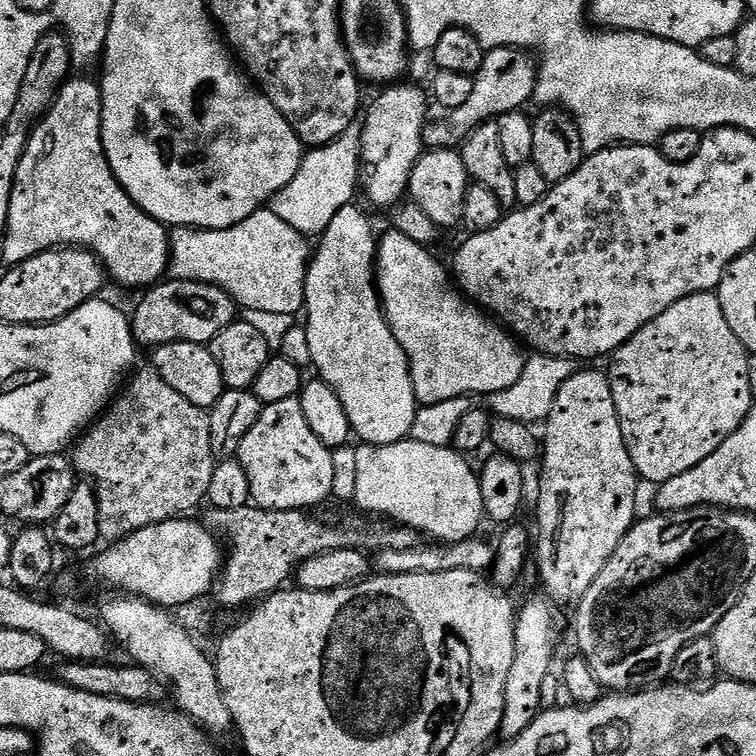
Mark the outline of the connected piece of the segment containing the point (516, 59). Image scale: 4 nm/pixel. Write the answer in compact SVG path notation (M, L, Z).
M494 48L484 53L482 70L474 78L470 98L462 106L449 111L437 124L429 123L424 129L424 143L429 149L459 149L476 128L495 121L497 116L521 111L527 100L536 94L538 64L527 51L519 48Z

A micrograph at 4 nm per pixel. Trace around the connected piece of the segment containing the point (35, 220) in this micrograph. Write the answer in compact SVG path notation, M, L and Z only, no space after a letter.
M69 79L56 96L51 110L37 124L18 166L10 198L8 231L3 233L5 265L15 266L40 252L71 246L96 255L104 271L124 288L151 289L165 279L170 268L170 232L159 220L146 214L126 194L110 170L102 146L102 94L93 80Z

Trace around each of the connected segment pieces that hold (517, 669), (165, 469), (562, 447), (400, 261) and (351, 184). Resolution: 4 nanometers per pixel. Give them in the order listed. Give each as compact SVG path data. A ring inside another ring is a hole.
M547 599L532 600L525 608L519 609L516 617L516 637L514 638L514 666L510 668L510 678L506 678L506 706L502 714L499 735L505 741L518 738L526 726L538 718L544 704L544 683L552 672L552 659L556 656L556 612Z
M154 370L148 372L137 371L135 375L127 381L126 387L113 399L110 407L79 437L78 443L71 449L70 459L72 467L85 481L91 483L96 489L96 497L98 498L98 524L100 526L100 538L104 542L115 542L125 540L130 534L134 534L138 530L142 530L146 526L154 526L161 524L167 520L187 517L201 503L202 505L208 499L208 491L210 490L210 478L214 478L214 470L218 463L218 457L212 453L212 443L210 442L210 422L211 415L205 409L194 406L194 402L190 402L190 398L182 398L182 394L178 394L178 390L174 390L174 386L170 386L163 380Z
M573 371L543 428L544 477L536 500L536 524L541 536L534 544L534 568L536 564L548 591L547 599L556 606L572 606L590 590L594 578L602 574L606 562L636 523L638 477L622 438L614 394L603 371Z
M389 230L385 236L383 233L379 237L374 269L384 317L394 338L398 338L398 346L402 346L408 359L408 369L412 371L417 405L434 406L460 396L487 398L493 392L510 390L510 386L522 378L525 353L516 349L517 341L495 319L486 318L477 305L466 299L463 291L454 283L449 269L447 272L428 252L431 251L425 245L414 242L414 238L406 238L406 234Z
M354 123L333 144L322 144L305 151L298 166L298 174L294 174L294 178L290 178L290 182L286 187L270 201L270 211L278 214L278 218L282 218L282 222L294 226L294 230L298 230L306 238L323 236L326 226L330 226L330 222L334 222L334 214L338 214L338 210L349 207L355 201L352 199L358 196L358 185L360 183L360 130L361 125Z

